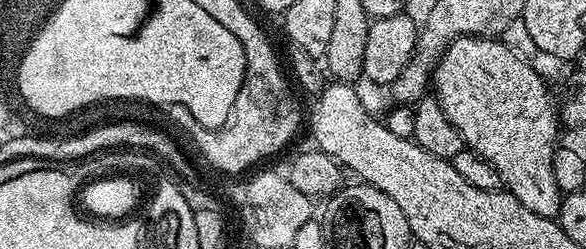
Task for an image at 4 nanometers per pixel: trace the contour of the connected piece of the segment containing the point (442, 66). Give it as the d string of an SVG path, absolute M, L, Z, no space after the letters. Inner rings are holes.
M462 36L456 38L442 52L441 58L438 60L437 66L434 68L432 76L432 87L436 89L436 98L444 109L444 113L448 117L448 121L452 121L452 125L462 134L462 142L469 150L475 151L480 157L484 157L494 166L496 173L500 173L502 178L502 186L510 194L516 197L516 201L520 201L520 205L524 205L524 209L532 209L532 213L536 213L540 217L548 217L557 220L560 213L560 205L562 204L562 196L564 192L556 185L556 173L554 172L554 152L556 150L556 142L554 138L558 135L558 127L560 128L560 115L556 110L556 103L550 100L550 91L546 87L543 79L538 75L537 71L527 60L515 54L513 50L508 48L502 40L489 36Z

